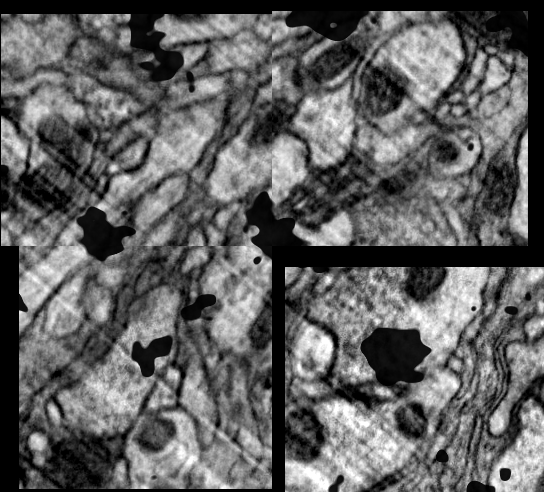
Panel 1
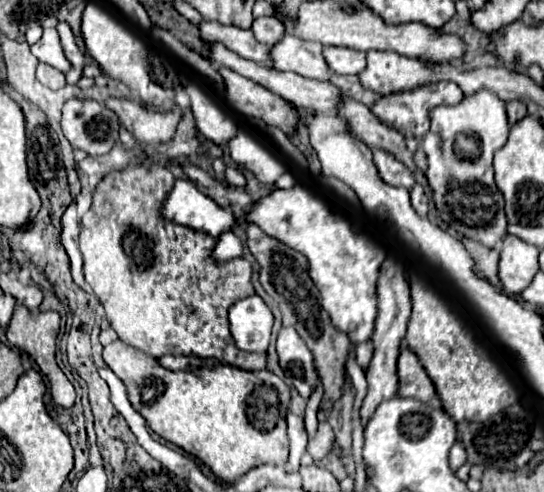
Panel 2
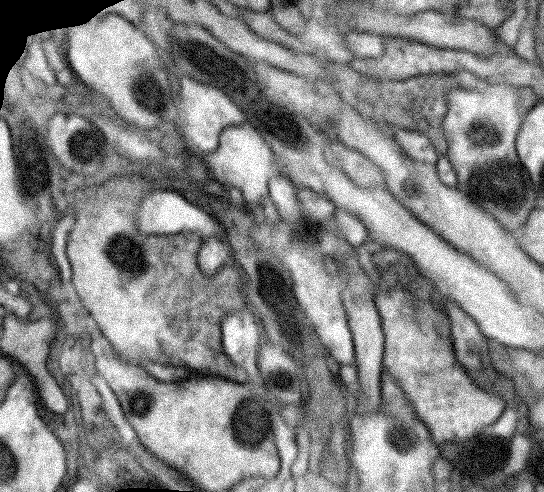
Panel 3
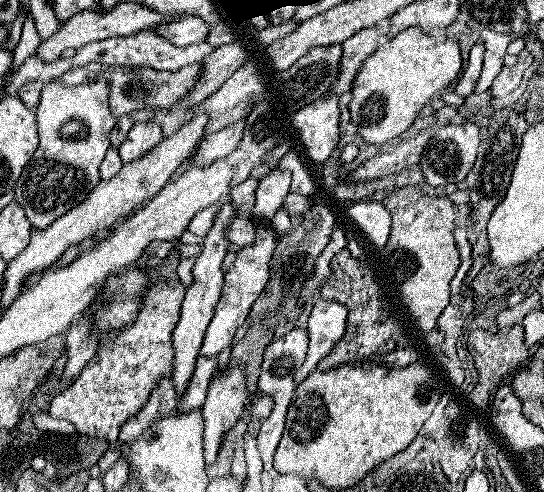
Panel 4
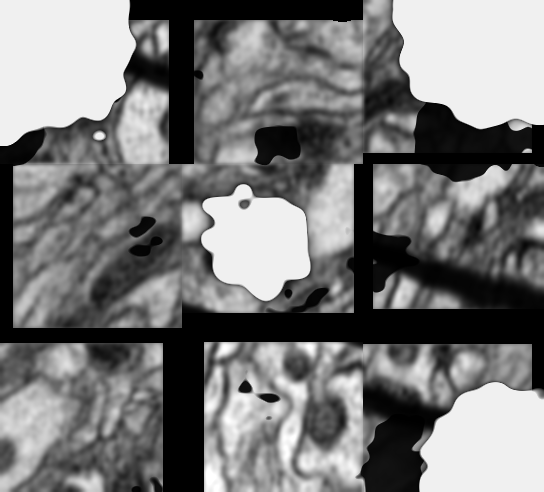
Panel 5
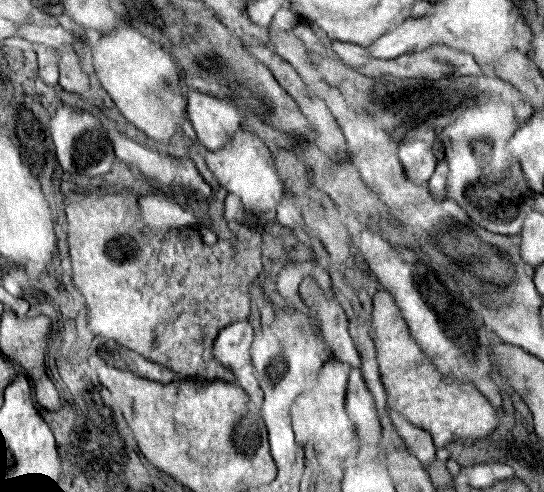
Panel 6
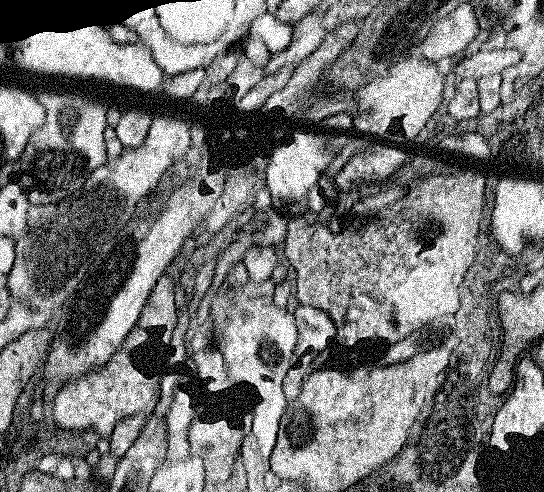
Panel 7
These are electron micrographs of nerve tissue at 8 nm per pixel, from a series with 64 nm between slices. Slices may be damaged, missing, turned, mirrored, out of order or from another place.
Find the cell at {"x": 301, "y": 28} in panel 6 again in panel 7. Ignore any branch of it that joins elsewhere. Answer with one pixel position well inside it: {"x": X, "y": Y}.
{"x": 223, "y": 67}

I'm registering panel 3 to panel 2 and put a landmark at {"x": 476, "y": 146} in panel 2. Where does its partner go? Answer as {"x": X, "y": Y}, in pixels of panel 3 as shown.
{"x": 496, "y": 125}

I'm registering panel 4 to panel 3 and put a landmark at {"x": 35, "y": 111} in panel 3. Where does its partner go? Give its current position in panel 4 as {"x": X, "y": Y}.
{"x": 496, "y": 119}

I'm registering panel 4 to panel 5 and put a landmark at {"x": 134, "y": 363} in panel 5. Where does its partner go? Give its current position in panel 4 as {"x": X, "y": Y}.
{"x": 510, "y": 16}

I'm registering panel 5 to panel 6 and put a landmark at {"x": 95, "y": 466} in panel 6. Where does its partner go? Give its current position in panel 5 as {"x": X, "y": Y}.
{"x": 81, "y": 133}

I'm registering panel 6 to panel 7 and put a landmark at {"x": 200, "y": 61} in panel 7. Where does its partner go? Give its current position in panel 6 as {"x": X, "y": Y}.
{"x": 338, "y": 35}

